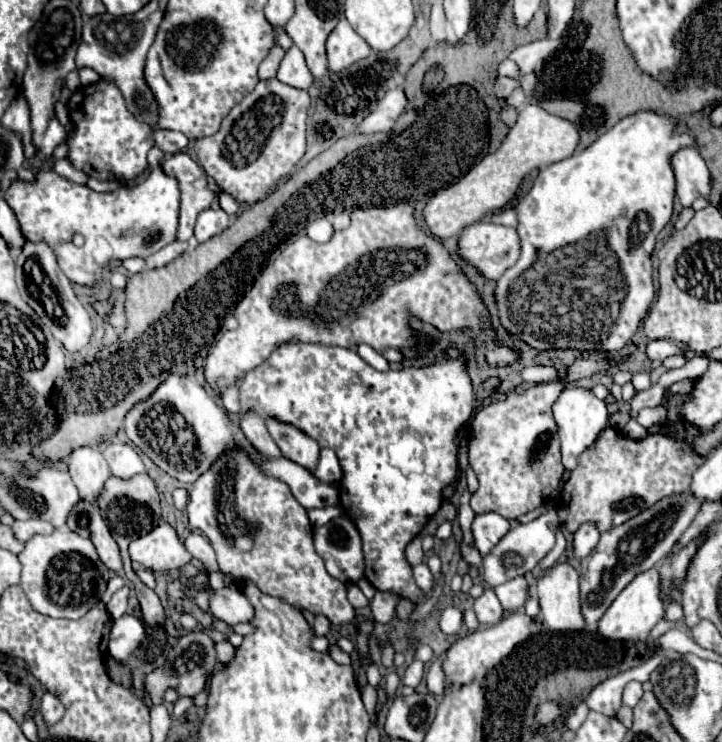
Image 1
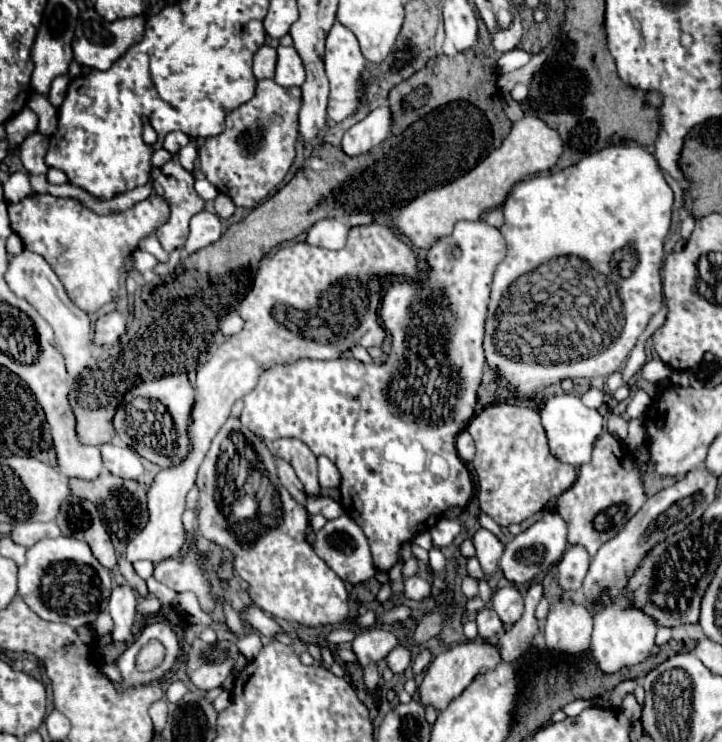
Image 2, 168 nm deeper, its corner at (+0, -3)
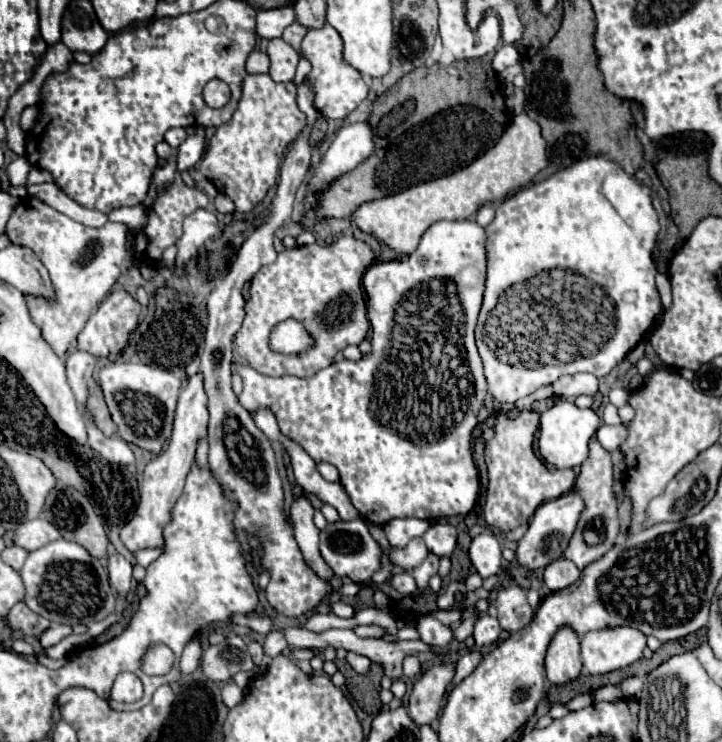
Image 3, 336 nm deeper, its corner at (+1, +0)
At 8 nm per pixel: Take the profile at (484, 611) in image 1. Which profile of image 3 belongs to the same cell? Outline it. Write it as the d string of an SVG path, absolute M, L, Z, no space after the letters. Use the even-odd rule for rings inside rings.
M484 615L474 623L474 639L476 639L476 647L486 647L496 643L500 637L500 625L496 617Z

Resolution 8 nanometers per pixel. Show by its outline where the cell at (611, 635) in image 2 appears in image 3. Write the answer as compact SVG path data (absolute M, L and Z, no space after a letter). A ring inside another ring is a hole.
M632 627L590 631L580 643L584 671L590 675L608 673L632 665L642 657L646 635Z

